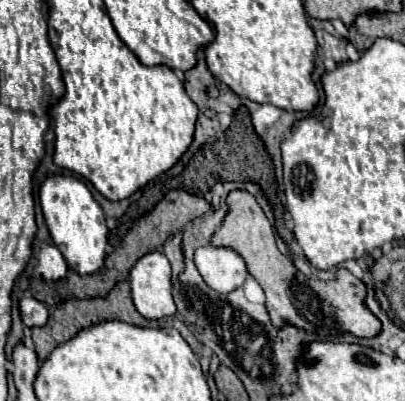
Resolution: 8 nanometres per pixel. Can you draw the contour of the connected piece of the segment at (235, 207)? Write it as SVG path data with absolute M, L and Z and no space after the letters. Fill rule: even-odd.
M235 189L227 195L227 213L221 227L213 233L211 245L215 247L233 247L247 263L249 273L265 291L265 307L275 327L291 321L307 331L315 331L321 337L335 335L335 331L345 331L355 337L373 337L379 333L379 319L369 313L365 307L365 285L361 279L353 277L345 267L337 269L333 279L321 281L303 275L287 255L277 249L273 227L265 217L263 209L249 191Z

